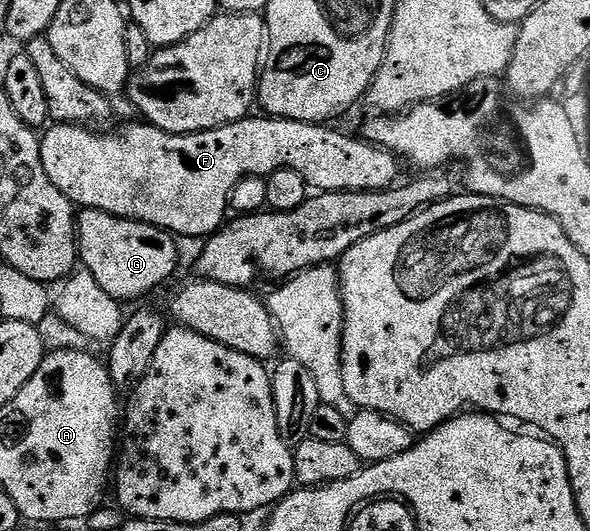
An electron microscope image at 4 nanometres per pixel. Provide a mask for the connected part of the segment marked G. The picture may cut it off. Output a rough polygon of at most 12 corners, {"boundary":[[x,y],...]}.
{"boundary":[[84,209],[78,259],[119,301],[176,271],[163,226]]}

